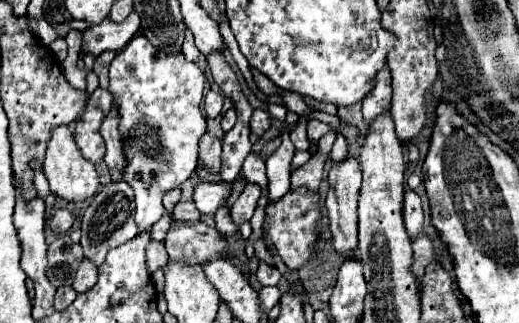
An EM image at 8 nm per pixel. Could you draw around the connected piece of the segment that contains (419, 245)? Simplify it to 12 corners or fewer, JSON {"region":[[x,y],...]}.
{"region":[[429,237],[411,241],[413,273],[423,277],[425,265],[437,261]]}

